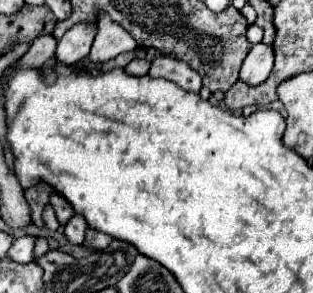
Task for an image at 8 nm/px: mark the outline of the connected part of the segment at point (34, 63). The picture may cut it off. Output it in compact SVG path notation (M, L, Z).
M50 34L38 36L38 40L32 42L30 50L20 58L22 68L40 68L48 60L54 58L54 48L56 48L56 38Z

